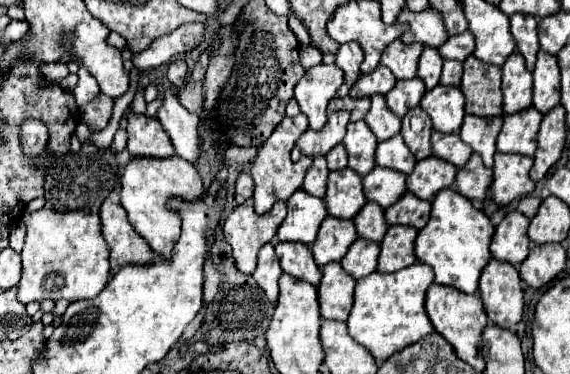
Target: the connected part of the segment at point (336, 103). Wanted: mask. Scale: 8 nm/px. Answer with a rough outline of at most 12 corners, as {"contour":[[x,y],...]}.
{"contour":[[370,97],[334,99],[330,111],[348,109],[352,121],[364,119],[370,109]]}

